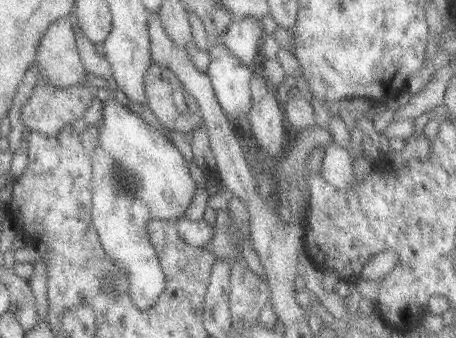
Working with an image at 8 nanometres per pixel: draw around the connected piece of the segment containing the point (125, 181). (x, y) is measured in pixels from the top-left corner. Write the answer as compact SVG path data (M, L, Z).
M110 100L103 104L102 117L96 127L96 142L91 156L89 215L104 252L114 262L122 264L128 274L128 294L134 306L144 310L154 304L164 288L164 275L155 250L147 239L145 224L152 219L174 221L184 216L184 210L194 196L195 185L189 174L189 165L178 149L162 132L144 123L137 112L131 113L122 104Z

